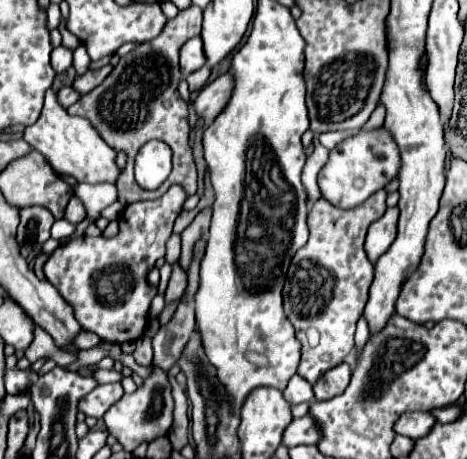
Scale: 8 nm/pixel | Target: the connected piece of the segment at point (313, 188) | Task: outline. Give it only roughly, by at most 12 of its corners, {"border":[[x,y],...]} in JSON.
{"border":[[314,135],[314,153],[306,159],[302,181],[310,203],[320,199],[316,177],[328,149]]}

